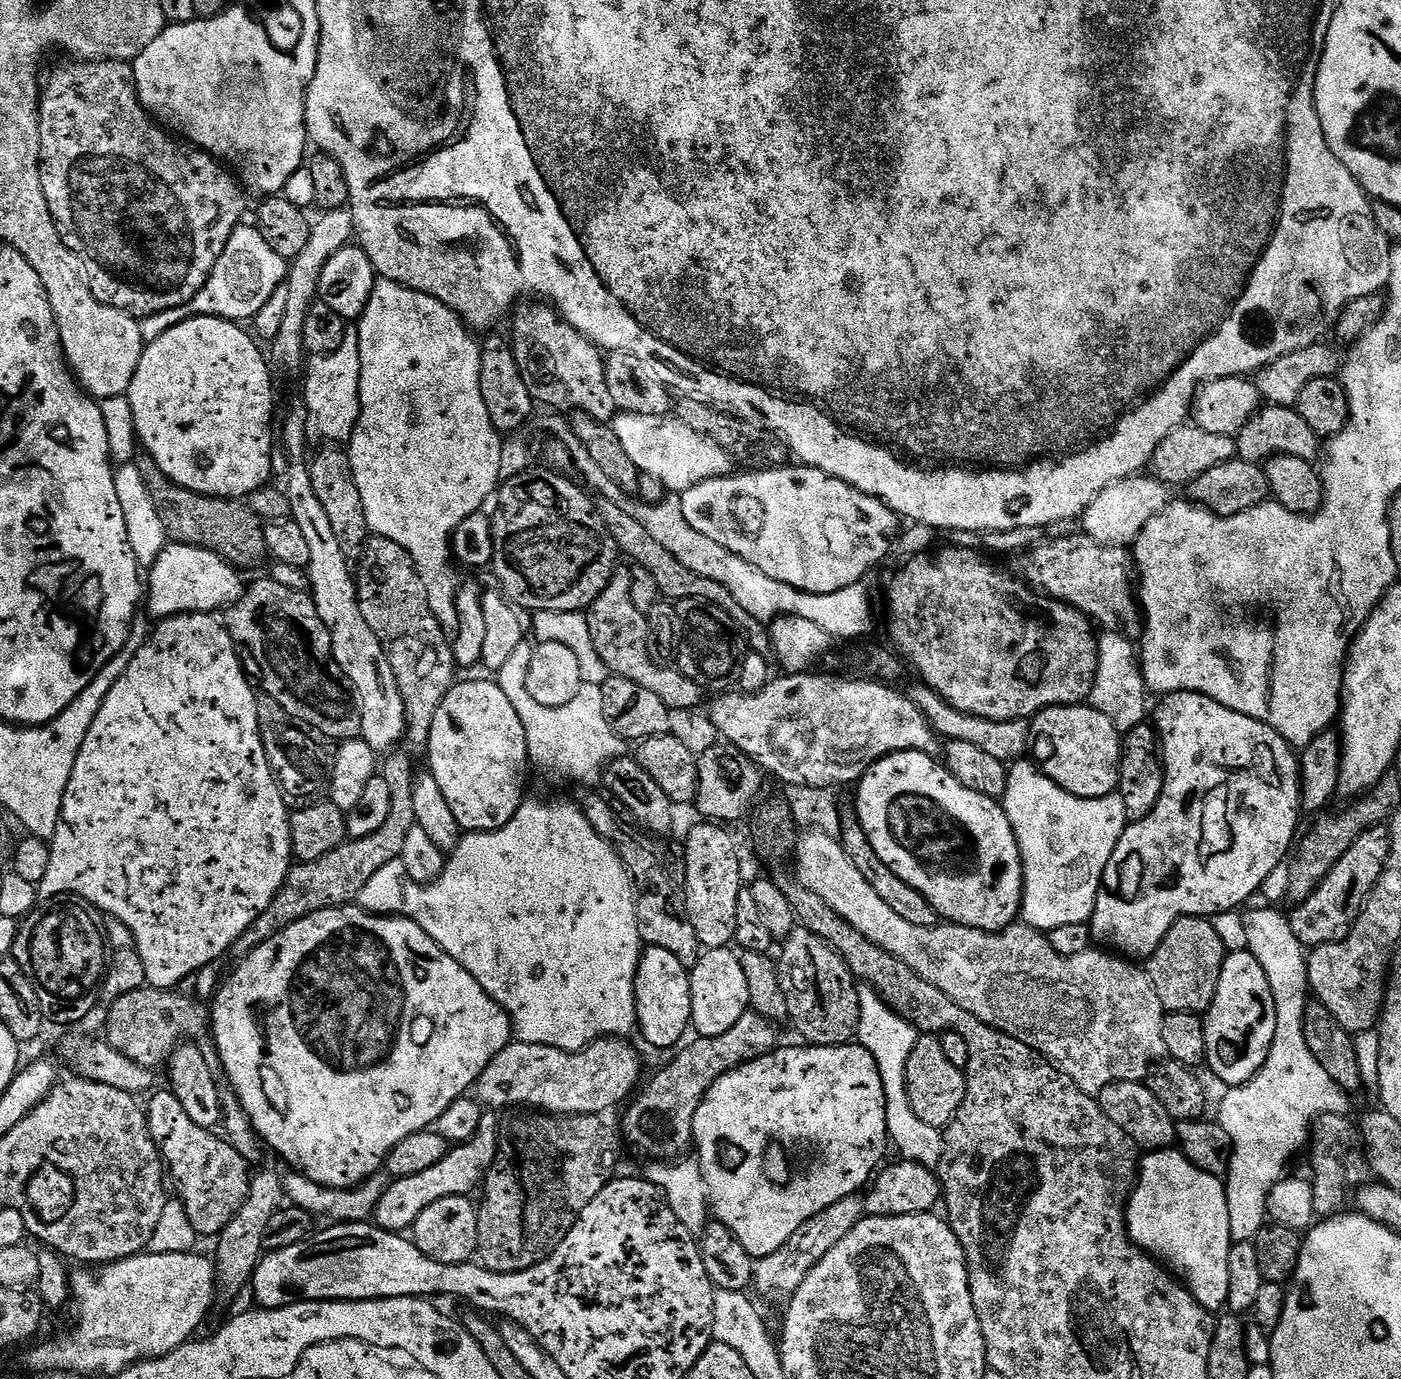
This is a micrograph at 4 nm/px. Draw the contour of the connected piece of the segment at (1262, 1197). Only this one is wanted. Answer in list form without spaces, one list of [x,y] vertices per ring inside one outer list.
[[[1256,908],[1253,912],[1243,913],[1242,919],[1246,926],[1247,952],[1258,958],[1258,966],[1266,970],[1266,978],[1270,982],[1270,994],[1274,994],[1274,1042],[1270,1046],[1270,1054],[1266,1062],[1258,1070],[1254,1078],[1244,1084],[1229,1087],[1228,1092],[1220,1100],[1220,1116],[1218,1123],[1232,1143],[1232,1153],[1228,1163],[1228,1175],[1224,1184],[1224,1208],[1228,1211],[1228,1232],[1235,1242],[1255,1241],[1258,1230],[1262,1230],[1268,1214],[1268,1195],[1270,1190],[1282,1179],[1285,1179],[1284,1167],[1295,1152],[1305,1151],[1310,1140],[1310,1125],[1320,1114],[1338,1114],[1348,1116],[1349,1093],[1318,1066],[1318,1058],[1310,1054],[1310,1046],[1306,1046],[1304,1033],[1304,1000],[1305,989],[1308,988],[1308,957],[1302,942],[1298,942],[1292,929],[1292,921],[1276,908]]]

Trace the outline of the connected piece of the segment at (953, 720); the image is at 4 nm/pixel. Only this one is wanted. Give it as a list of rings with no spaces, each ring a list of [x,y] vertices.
[[[917,684],[911,689],[907,689],[906,694],[911,698],[919,709],[922,709],[937,735],[945,739],[962,740],[973,742],[974,746],[979,746],[986,754],[993,755],[999,761],[1006,763],[1021,759],[1029,749],[1031,731],[1029,723],[1023,720],[992,720],[984,719],[974,715],[968,715],[959,711],[956,707],[950,706],[937,692],[925,684]]]

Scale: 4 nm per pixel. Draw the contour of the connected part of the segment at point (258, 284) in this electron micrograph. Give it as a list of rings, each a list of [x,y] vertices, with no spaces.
[[[241,226],[230,234],[230,242],[226,242],[226,250],[218,258],[206,286],[190,302],[182,306],[174,306],[168,310],[162,310],[150,317],[151,323],[160,324],[159,326],[171,326],[190,319],[191,316],[220,316],[223,320],[235,320],[237,322],[248,322],[251,316],[256,316],[272,300],[272,295],[285,283],[285,276],[288,274],[289,265],[279,256],[270,250],[266,238],[262,238],[259,228],[255,226]]]

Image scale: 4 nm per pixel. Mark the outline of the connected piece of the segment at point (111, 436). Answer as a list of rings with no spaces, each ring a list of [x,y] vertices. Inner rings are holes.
[[[127,395],[115,396],[99,401],[102,418],[106,422],[106,438],[108,439],[108,455],[119,467],[115,469],[118,502],[122,502],[122,514],[126,518],[126,534],[130,538],[130,550],[134,550],[134,558],[141,569],[150,570],[154,562],[158,562],[158,554],[162,554],[164,545],[169,543],[170,533],[163,526],[162,518],[155,508],[155,499],[147,489],[142,474],[132,462],[138,445],[136,427],[134,426],[134,410],[130,410]]]

